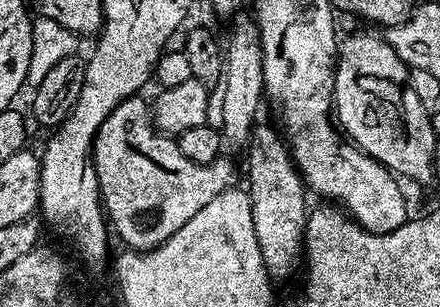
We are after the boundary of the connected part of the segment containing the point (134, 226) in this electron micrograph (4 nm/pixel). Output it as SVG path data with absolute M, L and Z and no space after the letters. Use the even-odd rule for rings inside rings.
M143 96L126 98L101 124L95 133L95 171L99 181L99 197L103 199L103 208L110 225L119 233L124 247L132 250L155 250L177 228L185 228L209 200L221 196L221 192L232 189L235 182L235 166L227 156L214 158L209 164L193 164L185 152L181 152L178 141L155 126L152 107Z

